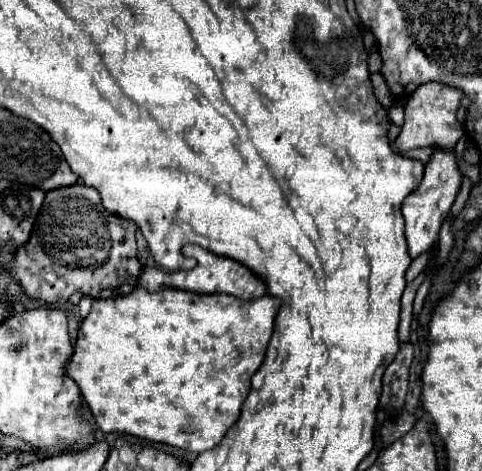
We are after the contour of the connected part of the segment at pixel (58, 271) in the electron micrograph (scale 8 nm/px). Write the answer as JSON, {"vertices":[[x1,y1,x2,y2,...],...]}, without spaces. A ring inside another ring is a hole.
{"vertices":[[76,183,66,189,48,191,42,203,42,209,44,209,42,215,38,215,38,221,34,225,36,233,32,233,28,243,16,247,14,263,10,265,10,271,8,271,30,299,58,305,58,303,66,303,68,297,76,291,92,299,112,299,112,297,124,297,126,293,132,293,138,287,142,265,136,257,138,253,136,251,136,225,130,219,122,219,114,213,108,213,102,207,102,201,96,189,86,187,84,183],[50,271,54,275,54,281,48,281]]}

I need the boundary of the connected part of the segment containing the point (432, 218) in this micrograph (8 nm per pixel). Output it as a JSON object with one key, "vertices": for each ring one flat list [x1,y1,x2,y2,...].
{"vertices":[[434,147,434,155,426,163,424,179,418,185,414,193,410,193,402,203,402,215,406,221,406,241,408,241,408,253,410,257,418,257,420,253,426,253,432,249,432,245,438,239,438,231,444,223,444,219,450,213,450,207,460,191,462,185,462,173,458,169,456,155,450,149]]}

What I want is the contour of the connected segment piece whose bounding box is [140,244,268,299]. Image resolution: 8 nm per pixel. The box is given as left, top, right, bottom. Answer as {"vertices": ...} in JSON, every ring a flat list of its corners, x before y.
{"vertices":[[187,244,183,247,184,256,196,257,198,265,190,271,176,271,176,273,166,273,162,269,156,267,146,267,142,271,142,287,148,289,160,289,164,285,174,285,176,289,190,289,196,293,228,293,228,295,236,295,236,297,246,297,246,299,256,299,268,293,266,283,254,275,248,267,244,267,242,263,228,259,228,257,218,257,206,249,194,244]]}

